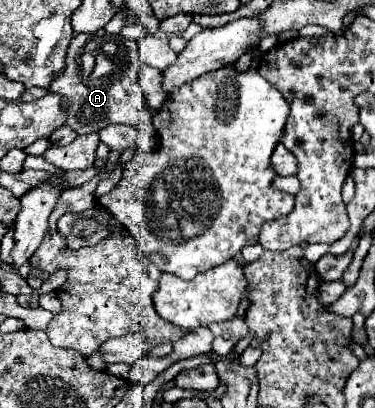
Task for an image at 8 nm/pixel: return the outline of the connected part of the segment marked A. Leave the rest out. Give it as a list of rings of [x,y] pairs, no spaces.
[[[105,29],[95,33],[75,35],[69,43],[65,69],[53,79],[51,91],[67,99],[67,127],[77,135],[101,131],[111,123],[135,125],[139,131],[139,151],[153,151],[157,147],[157,133],[151,115],[145,109],[145,97],[137,85],[137,73],[143,65],[137,41],[111,35]]]

